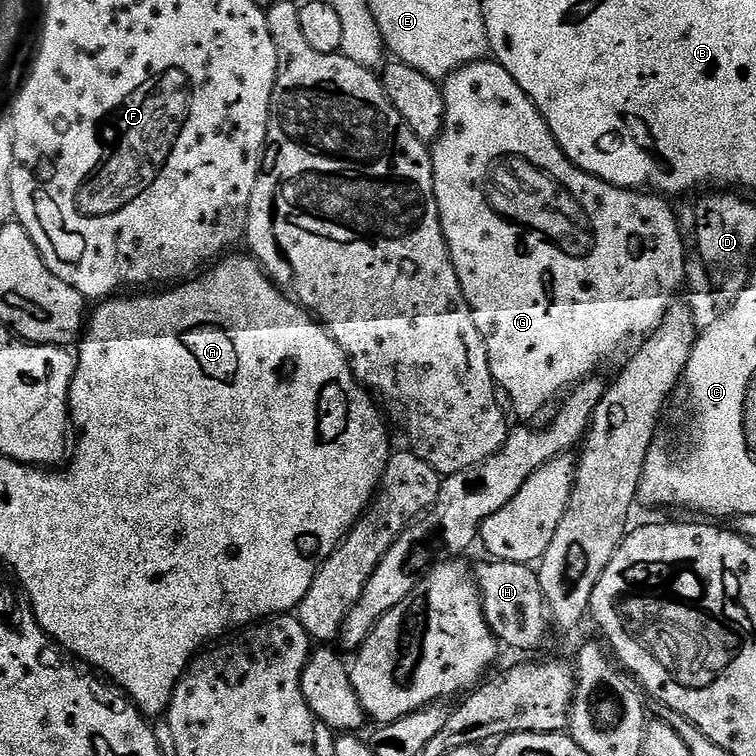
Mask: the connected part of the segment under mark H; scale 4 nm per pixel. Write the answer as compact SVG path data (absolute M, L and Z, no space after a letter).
M489 559L488 564L475 565L476 584L484 607L484 617L490 630L501 645L528 652L544 640L550 629L548 603L544 601L540 577L527 564L515 564L505 560Z

